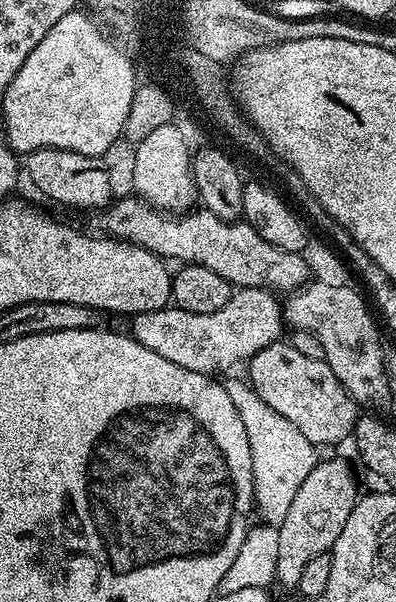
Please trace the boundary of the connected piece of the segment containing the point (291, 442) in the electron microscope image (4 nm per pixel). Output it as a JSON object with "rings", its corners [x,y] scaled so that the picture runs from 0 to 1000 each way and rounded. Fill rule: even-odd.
{"rings":[[[621,631],[571,635],[578,663],[588,663],[588,676],[598,676],[598,689],[609,689],[609,703],[619,703],[619,723],[629,723],[629,752],[639,762],[639,809],[644,811],[641,844],[667,867],[702,875],[720,862],[740,827],[760,802],[790,782],[801,764],[801,743],[720,689],[699,689],[659,656],[649,656]]]}

